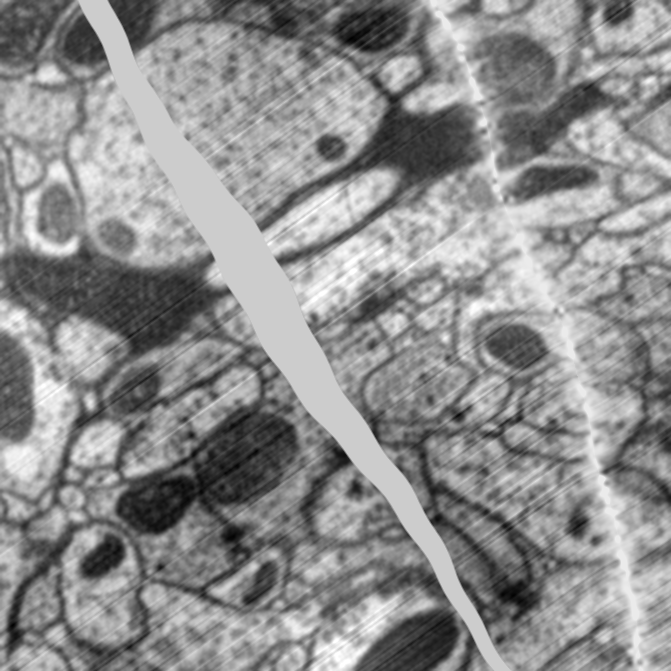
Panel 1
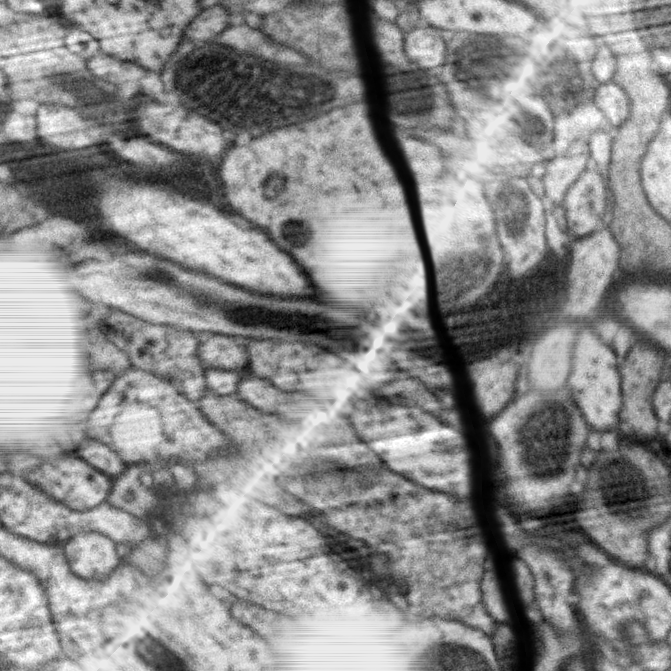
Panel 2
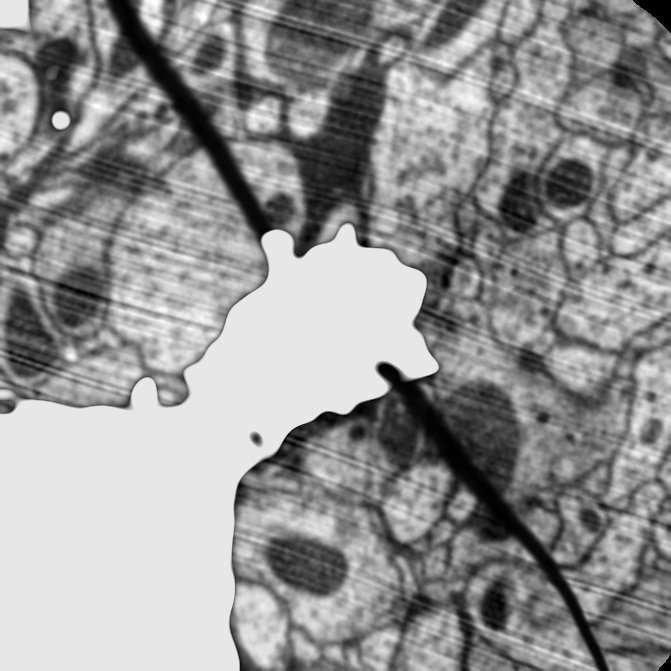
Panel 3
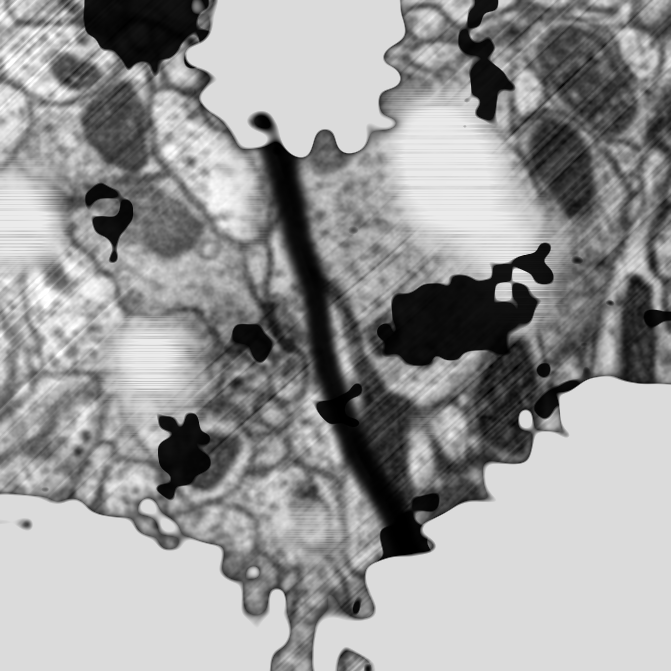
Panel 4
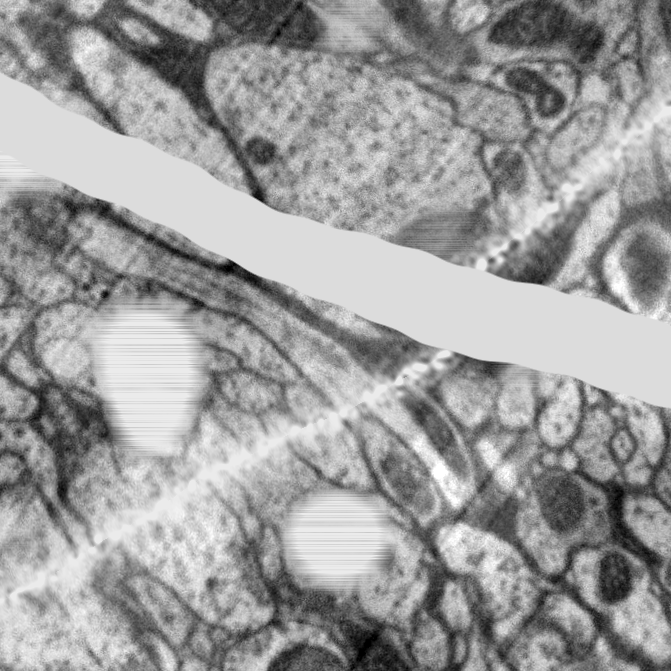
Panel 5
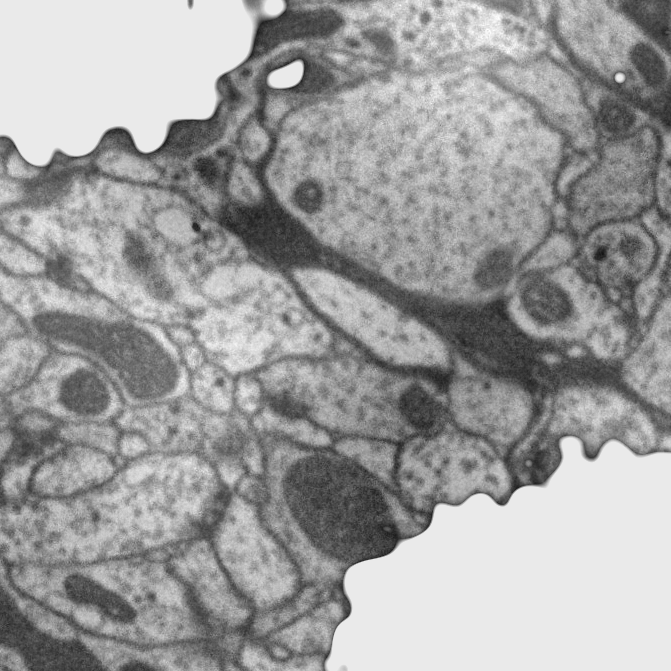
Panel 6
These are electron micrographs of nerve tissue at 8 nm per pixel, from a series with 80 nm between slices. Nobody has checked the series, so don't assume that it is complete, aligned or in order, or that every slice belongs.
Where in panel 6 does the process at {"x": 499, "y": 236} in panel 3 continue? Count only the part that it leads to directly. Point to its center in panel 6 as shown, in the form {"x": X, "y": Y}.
{"x": 212, "y": 385}

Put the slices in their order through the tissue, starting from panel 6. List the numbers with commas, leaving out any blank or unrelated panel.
6, 3, 1, 4, 2, 5

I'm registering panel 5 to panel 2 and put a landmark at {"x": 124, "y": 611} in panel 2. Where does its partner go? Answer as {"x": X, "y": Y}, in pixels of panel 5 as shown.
{"x": 18, "y": 548}

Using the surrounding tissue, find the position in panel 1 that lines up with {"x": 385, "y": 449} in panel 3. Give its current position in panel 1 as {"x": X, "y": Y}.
{"x": 125, "y": 381}

